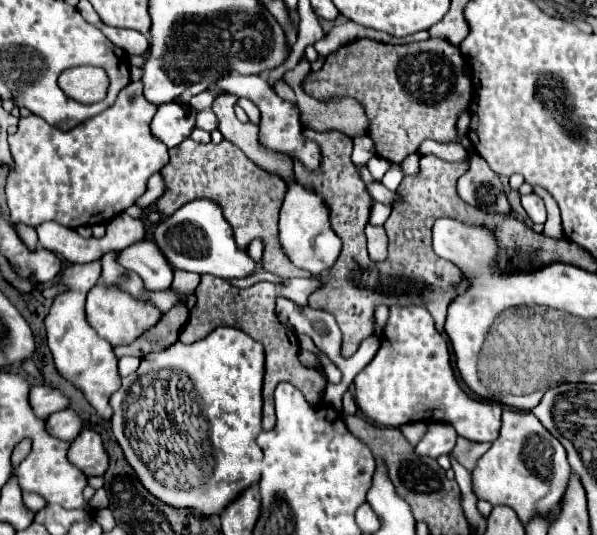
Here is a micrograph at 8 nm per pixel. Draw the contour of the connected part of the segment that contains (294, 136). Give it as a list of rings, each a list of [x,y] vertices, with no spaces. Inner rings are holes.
[[[230,72],[226,76],[222,76],[220,80],[216,80],[214,86],[220,88],[220,90],[224,90],[224,92],[230,92],[237,96],[246,96],[246,98],[250,98],[258,106],[258,110],[260,110],[258,140],[260,140],[260,144],[264,148],[268,148],[268,150],[272,150],[276,154],[284,154],[292,162],[298,160],[310,172],[316,172],[320,168],[320,156],[322,156],[320,148],[318,148],[316,142],[312,142],[308,138],[304,140],[304,136],[302,136],[304,128],[302,128],[300,112],[298,112],[296,104],[278,98],[276,92],[268,86],[268,82],[262,76],[242,76],[242,74]]]

